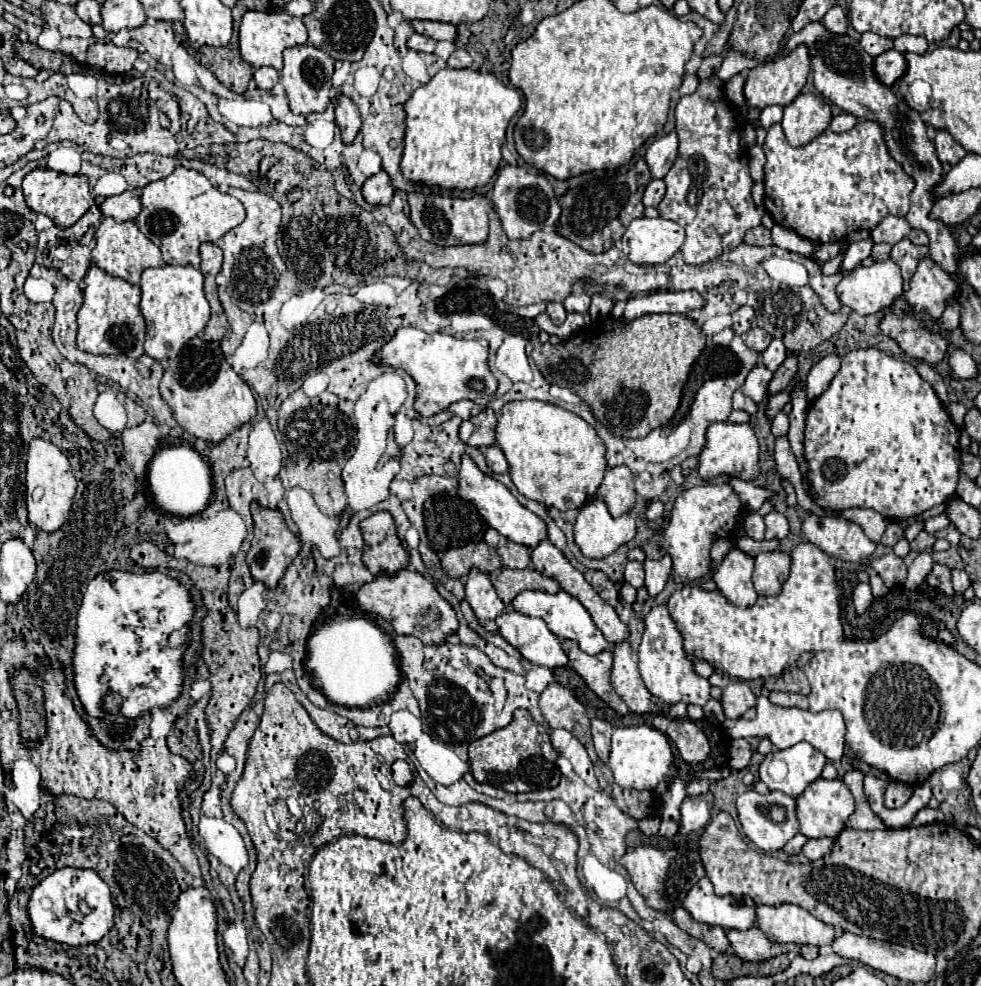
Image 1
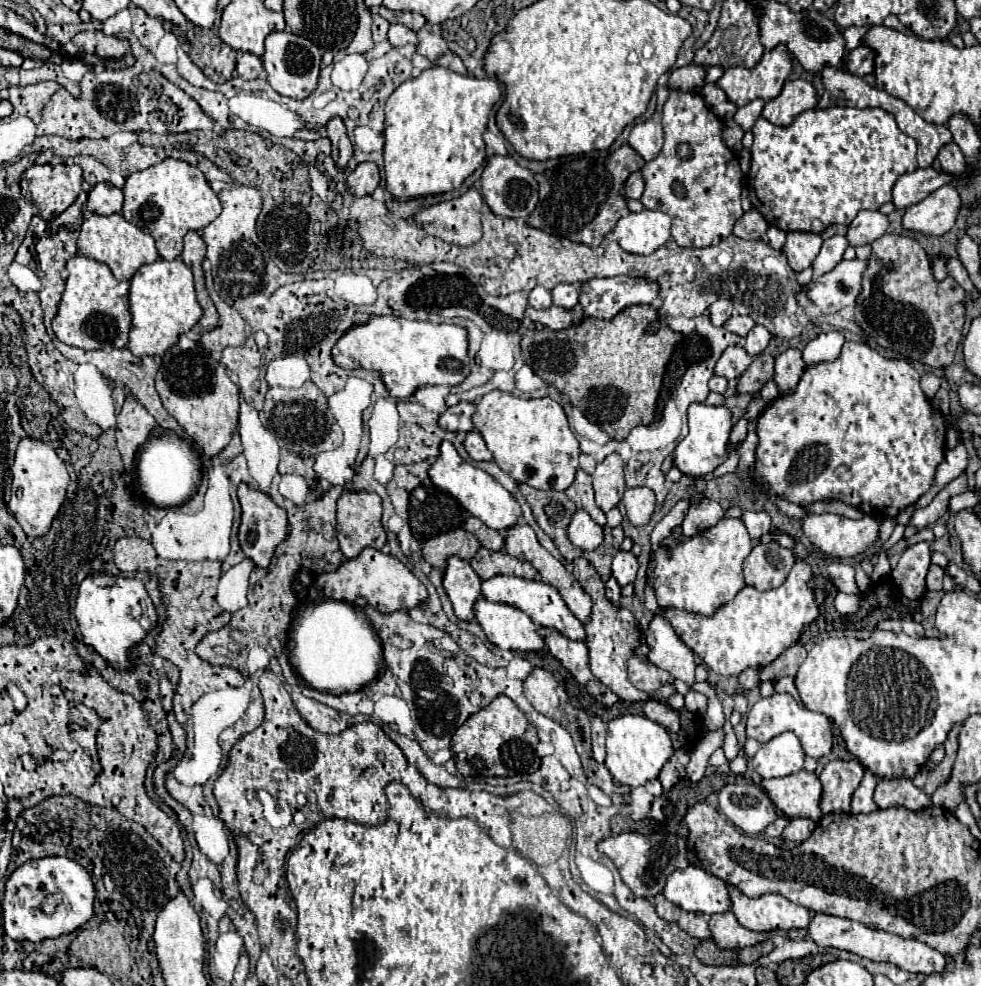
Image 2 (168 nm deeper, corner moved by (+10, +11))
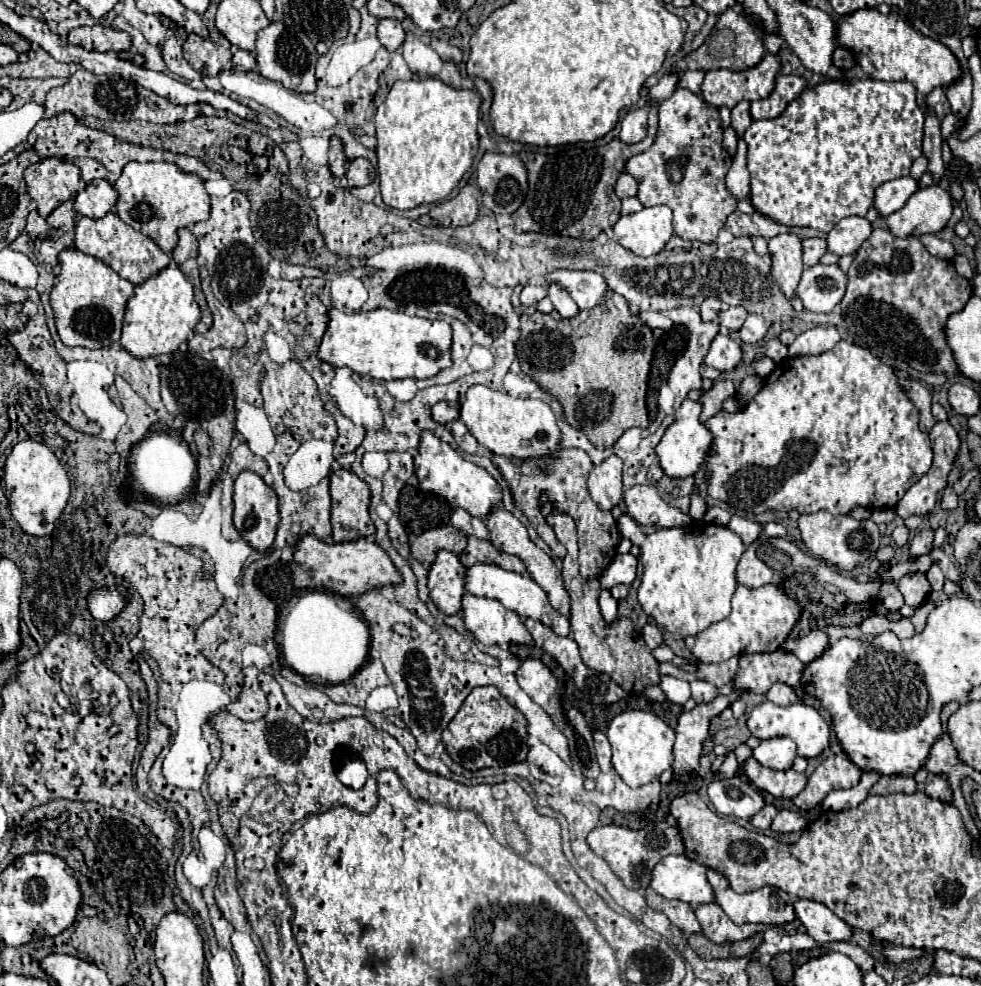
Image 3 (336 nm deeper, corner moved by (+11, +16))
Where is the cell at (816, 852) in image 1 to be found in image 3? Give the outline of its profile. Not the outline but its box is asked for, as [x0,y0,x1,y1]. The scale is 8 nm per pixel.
[772,810,806,832]

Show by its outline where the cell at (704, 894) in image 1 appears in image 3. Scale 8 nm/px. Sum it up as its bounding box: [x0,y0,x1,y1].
[650,856,714,906]

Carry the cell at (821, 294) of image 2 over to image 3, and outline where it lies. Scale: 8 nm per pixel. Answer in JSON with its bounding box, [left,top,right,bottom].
[796,264,846,314]

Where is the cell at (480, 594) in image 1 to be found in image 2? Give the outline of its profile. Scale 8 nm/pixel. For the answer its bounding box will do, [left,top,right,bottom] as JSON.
[443,557,481,621]

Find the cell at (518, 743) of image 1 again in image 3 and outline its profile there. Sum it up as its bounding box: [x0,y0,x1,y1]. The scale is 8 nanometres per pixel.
[442,686,528,770]

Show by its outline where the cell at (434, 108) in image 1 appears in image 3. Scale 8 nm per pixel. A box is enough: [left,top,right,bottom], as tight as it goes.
[376,78,482,210]

